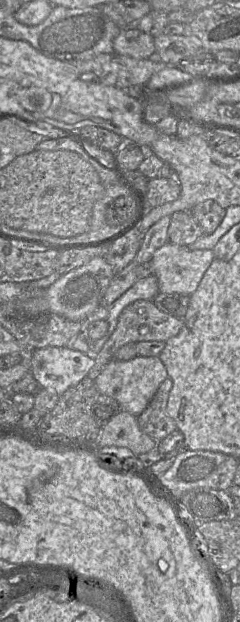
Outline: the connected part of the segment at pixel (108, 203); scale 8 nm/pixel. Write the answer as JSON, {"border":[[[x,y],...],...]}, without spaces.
{"border":[[[64,136],[56,139],[45,139],[37,145],[36,149],[49,151],[70,150],[78,153],[97,171],[103,185],[103,191],[101,197],[93,206],[91,223],[89,229],[85,233],[68,238],[61,238],[49,234],[40,234],[40,239],[21,238],[21,241],[31,241],[35,245],[43,247],[98,245],[111,239],[126,223],[130,222],[134,218],[136,214],[136,203],[134,197],[131,195],[129,190],[118,181],[113,168],[107,168],[100,164],[95,158],[88,154],[83,146]]]}

